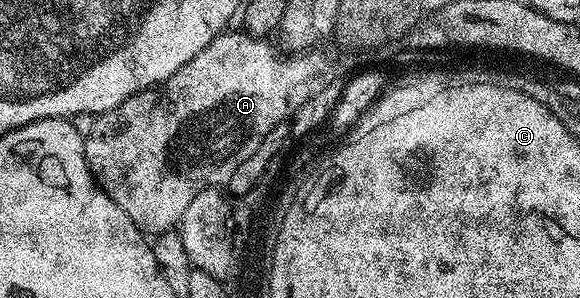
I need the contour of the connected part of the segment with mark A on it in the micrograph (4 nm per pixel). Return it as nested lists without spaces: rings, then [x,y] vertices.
[[[244,30],[233,31],[222,32],[207,47],[199,50],[199,54],[195,54],[195,58],[191,58],[191,62],[187,62],[187,66],[179,66],[179,70],[175,70],[175,74],[171,74],[171,78],[165,80],[163,90],[157,86],[144,88],[142,92],[135,93],[119,106],[100,113],[91,126],[91,134],[84,137],[85,161],[93,179],[97,181],[97,186],[117,203],[119,210],[123,210],[123,214],[127,214],[127,218],[131,218],[131,222],[135,222],[135,226],[142,234],[165,232],[168,228],[176,229],[180,225],[187,206],[191,206],[195,194],[208,188],[221,188],[228,185],[231,174],[234,174],[247,158],[256,153],[267,134],[270,134],[273,128],[284,125],[285,115],[289,112],[289,96],[291,96],[291,90],[285,84],[285,80],[291,74],[290,69],[281,65],[281,60],[277,57],[276,50],[269,45],[268,39],[251,36]]]

